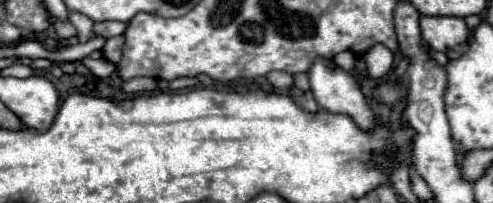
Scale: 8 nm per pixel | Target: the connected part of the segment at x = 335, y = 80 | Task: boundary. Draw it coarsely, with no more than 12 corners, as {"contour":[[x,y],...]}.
{"contour":[[317,59],[313,97],[327,113],[349,115],[361,131],[377,125],[353,73]]}

